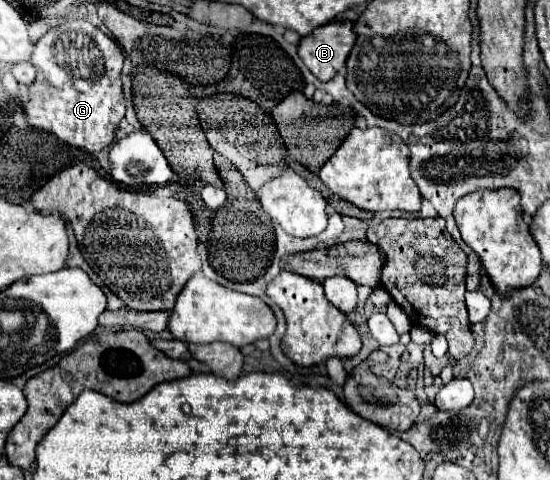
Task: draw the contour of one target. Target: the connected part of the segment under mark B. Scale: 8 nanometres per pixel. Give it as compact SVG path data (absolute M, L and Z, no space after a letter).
M331 22L331 24L325 24L319 30L315 28L315 32L311 36L301 38L301 42L299 42L299 58L303 60L303 64L321 82L327 82L327 80L331 80L345 66L345 60L347 60L351 48L353 48L353 44L355 44L353 24L351 22Z

